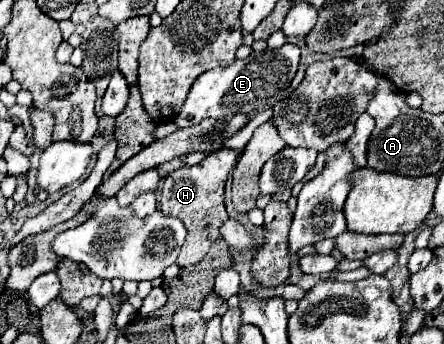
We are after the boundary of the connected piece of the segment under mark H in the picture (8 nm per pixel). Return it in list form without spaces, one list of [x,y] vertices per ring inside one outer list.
[[[218,149],[208,155],[204,161],[192,167],[180,167],[164,179],[162,197],[160,197],[160,211],[170,217],[178,217],[184,221],[188,235],[182,245],[182,251],[176,259],[180,267],[190,267],[204,259],[210,245],[220,237],[220,227],[228,221],[226,205],[224,205],[224,187],[226,179],[240,157],[240,149]]]

